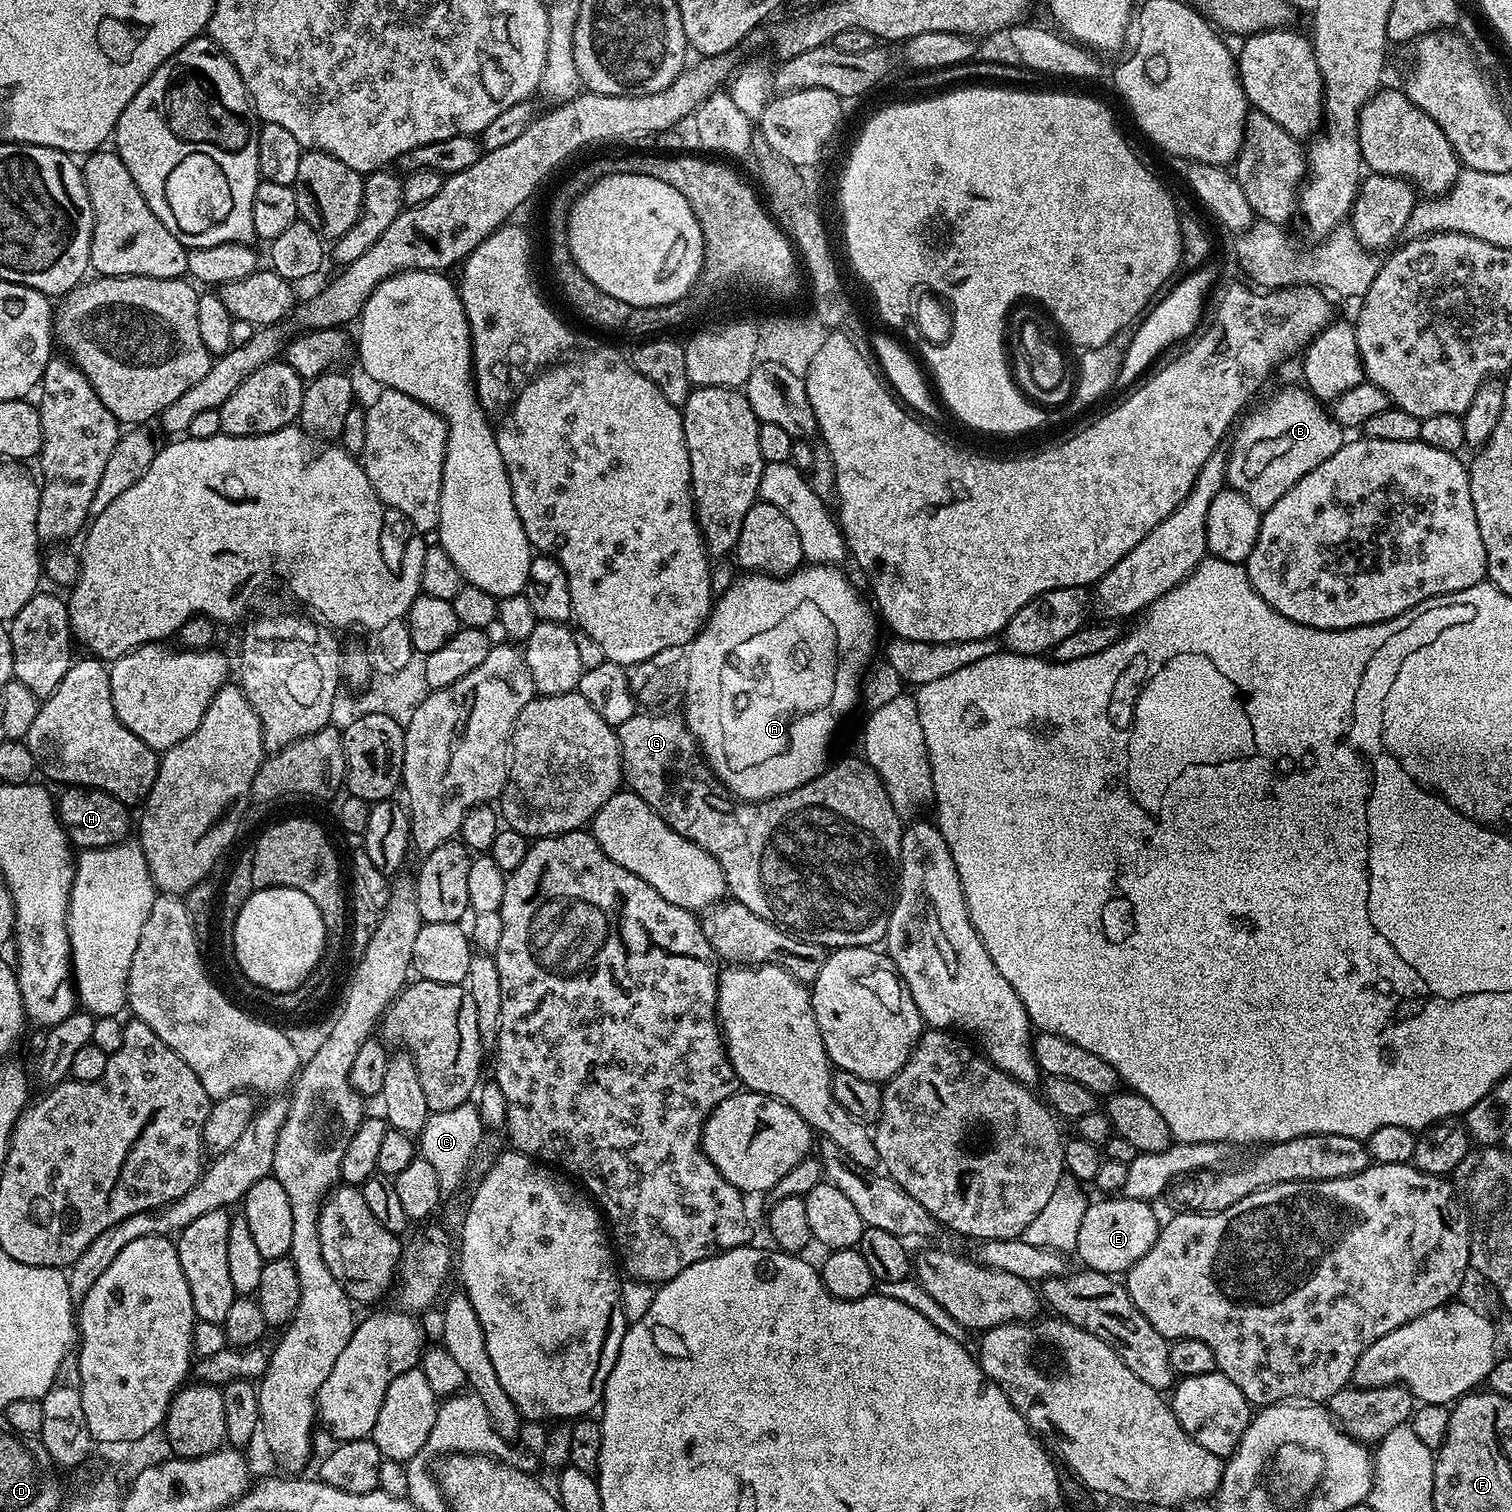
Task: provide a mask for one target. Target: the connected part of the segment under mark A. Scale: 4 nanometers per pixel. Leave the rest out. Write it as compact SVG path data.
M809 563L788 575L744 574L737 584L732 584L724 593L719 593L713 603L712 611L700 633L687 645L689 656L689 677L682 695L684 712L682 719L696 741L705 764L712 769L716 779L725 789L733 792L733 797L744 802L769 800L786 794L790 790L802 787L814 777L824 773L830 763L828 751L832 748L832 739L836 736L836 727L840 719L855 706L862 696L862 673L869 667L868 659L876 648L876 624L878 616L873 605L860 597L860 592L840 573L841 569L826 564Z

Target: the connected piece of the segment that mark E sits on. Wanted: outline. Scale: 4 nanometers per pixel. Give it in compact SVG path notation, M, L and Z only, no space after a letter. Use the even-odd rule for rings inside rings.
M1096 1198L1089 1203L1086 1214L1082 1214L1082 1227L1078 1229L1078 1242L1074 1249L1075 1255L1080 1255L1080 1260L1085 1269L1094 1272L1107 1272L1109 1274L1124 1274L1129 1268L1142 1258L1154 1246L1156 1235L1160 1233L1162 1224L1156 1221L1156 1212L1153 1205L1147 1200L1129 1200L1127 1198Z

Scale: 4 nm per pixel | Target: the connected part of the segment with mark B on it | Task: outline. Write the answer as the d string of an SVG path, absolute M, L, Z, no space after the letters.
M1307 387L1284 388L1272 396L1244 425L1241 423L1231 437L1232 449L1227 449L1227 487L1245 495L1259 510L1267 510L1294 486L1314 466L1322 466L1330 454L1346 443L1345 429L1332 417L1331 411L1317 400Z

